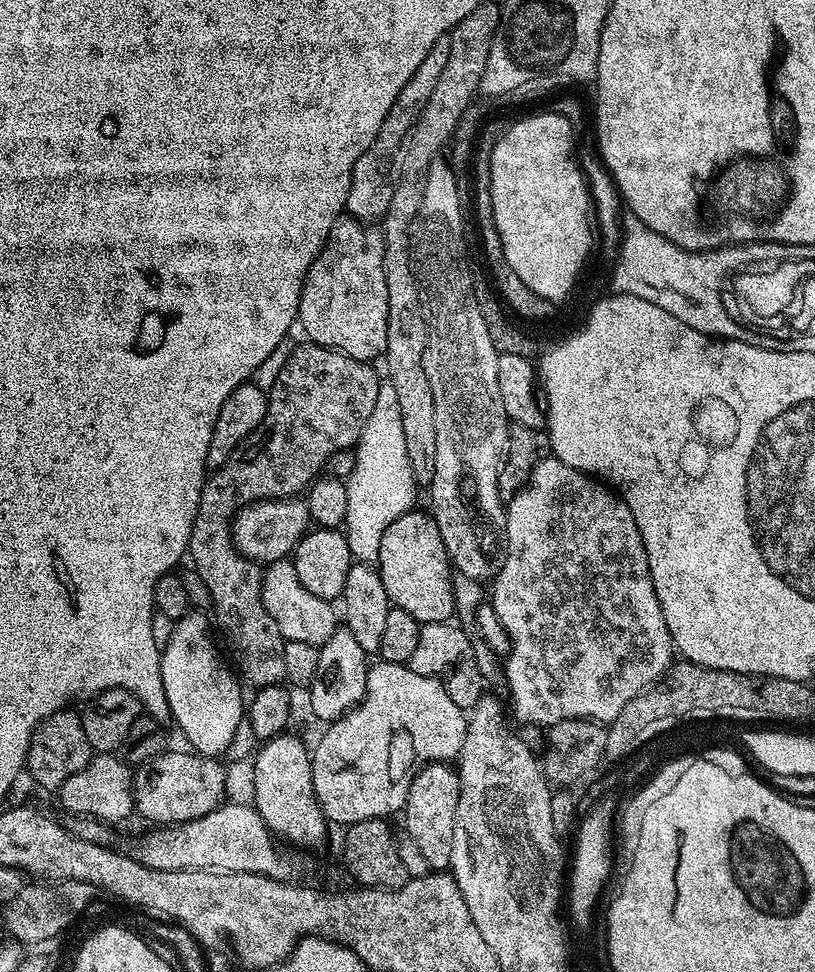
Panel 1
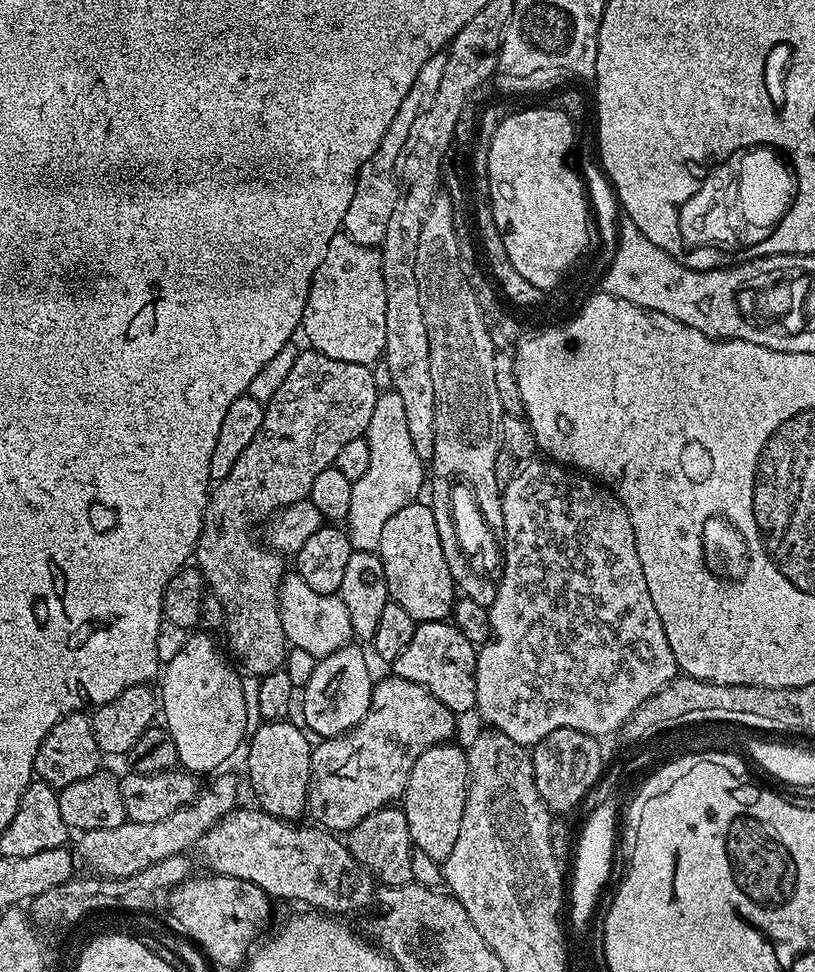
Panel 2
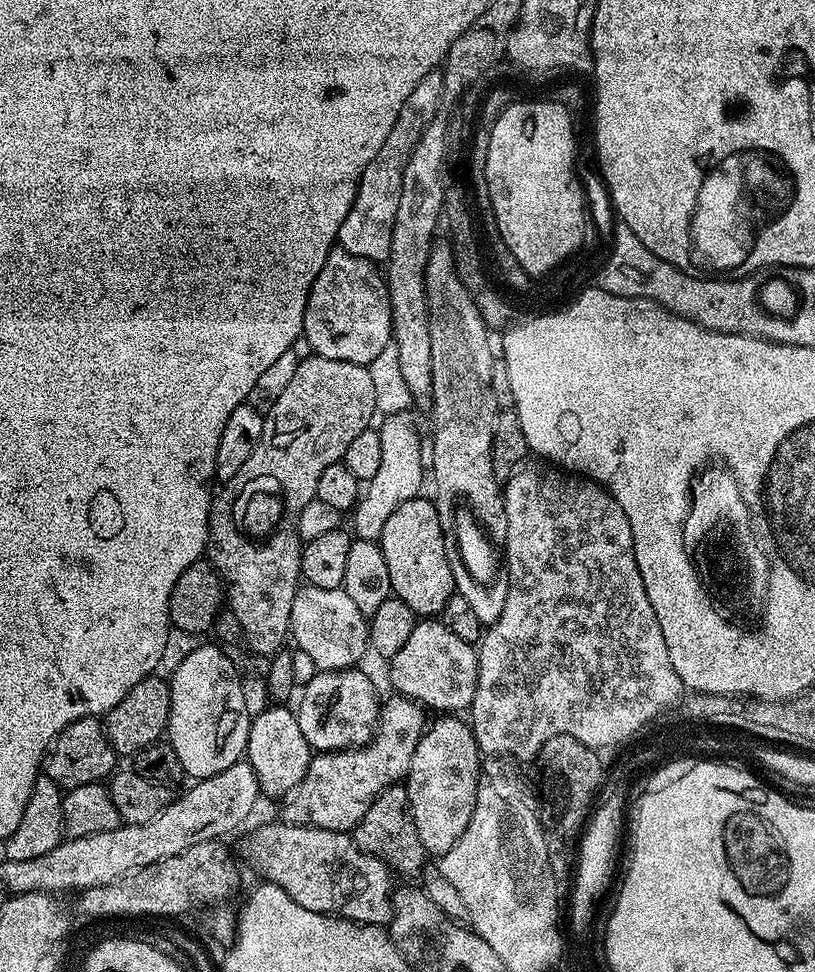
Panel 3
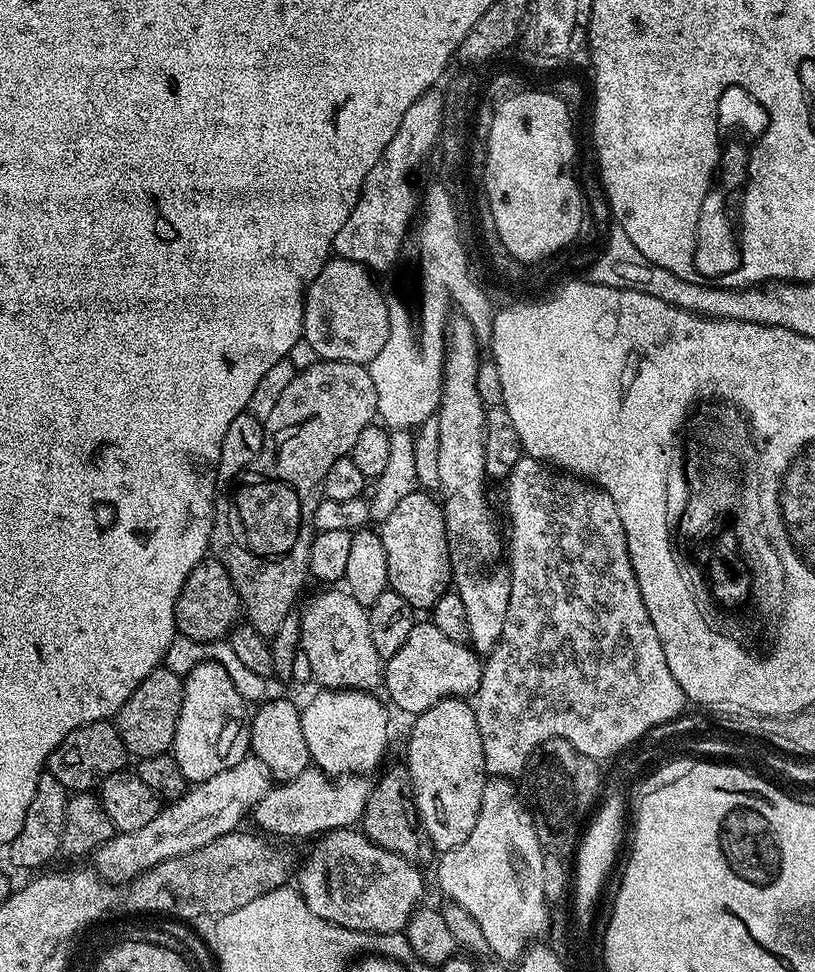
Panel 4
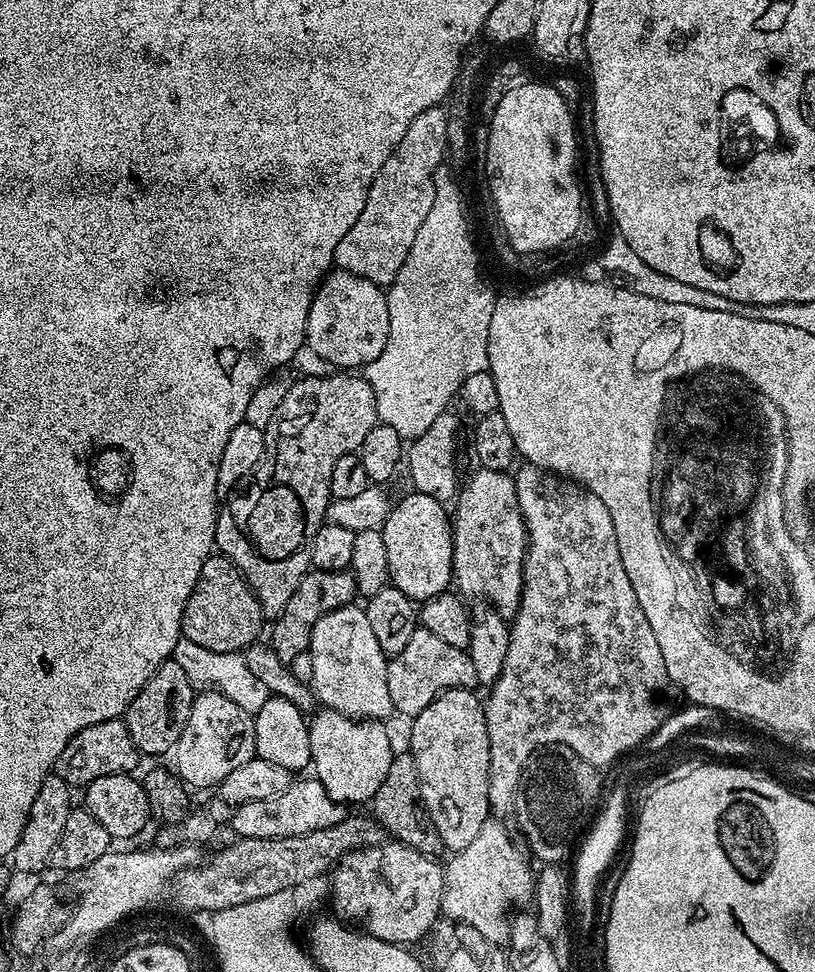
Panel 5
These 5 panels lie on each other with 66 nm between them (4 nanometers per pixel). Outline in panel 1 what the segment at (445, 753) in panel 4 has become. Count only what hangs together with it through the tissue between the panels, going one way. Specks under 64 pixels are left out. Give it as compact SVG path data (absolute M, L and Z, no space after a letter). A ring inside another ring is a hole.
M437 762L425 764L410 782L408 797L404 803L402 819L403 831L414 838L429 869L444 870L452 863L454 854L454 814L458 814L458 794L460 793L460 773L451 763Z

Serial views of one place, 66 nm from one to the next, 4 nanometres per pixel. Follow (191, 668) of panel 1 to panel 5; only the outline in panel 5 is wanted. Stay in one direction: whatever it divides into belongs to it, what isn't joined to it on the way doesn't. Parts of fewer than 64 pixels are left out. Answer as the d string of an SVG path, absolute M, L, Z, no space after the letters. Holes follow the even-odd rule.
M201 691L190 706L186 730L182 730L182 738L178 738L174 749L176 775L189 789L215 789L224 781L226 774L238 770L238 766L243 766L256 756L255 725L254 716L230 698L218 691Z

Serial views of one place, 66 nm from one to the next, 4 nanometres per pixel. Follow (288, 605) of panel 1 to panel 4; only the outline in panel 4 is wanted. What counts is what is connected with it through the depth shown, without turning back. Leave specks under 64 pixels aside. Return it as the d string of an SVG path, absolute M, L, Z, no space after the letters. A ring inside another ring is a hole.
M324 590L321 596L316 596L300 617L300 651L310 658L310 670L312 680L320 683L325 689L330 688L354 688L357 690L372 690L381 683L382 661L380 655L374 650L374 642L370 642L370 626L365 605L359 604L347 591L332 592L336 590Z

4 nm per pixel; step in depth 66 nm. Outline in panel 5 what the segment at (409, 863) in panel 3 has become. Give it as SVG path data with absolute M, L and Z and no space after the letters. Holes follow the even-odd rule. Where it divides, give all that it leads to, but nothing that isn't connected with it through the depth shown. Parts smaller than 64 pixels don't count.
M397 751L390 762L390 770L386 778L382 778L382 786L370 801L371 815L380 823L380 827L393 841L410 846L422 854L436 858L445 851L442 838L438 838L438 830L428 817L428 811L420 800L420 783L418 782L418 766L414 762L411 751Z

